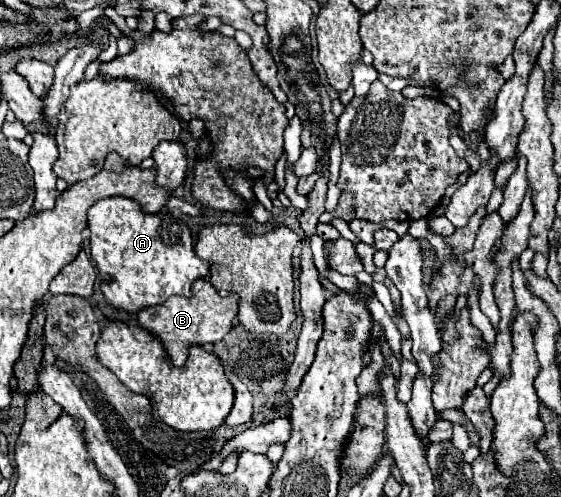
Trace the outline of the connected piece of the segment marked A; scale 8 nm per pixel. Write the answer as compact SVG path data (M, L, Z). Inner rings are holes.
M106 197L88 211L90 257L100 273L100 289L110 305L128 313L160 305L180 295L190 297L194 279L208 277L208 263L194 253L190 229L172 213L146 213L128 197Z

